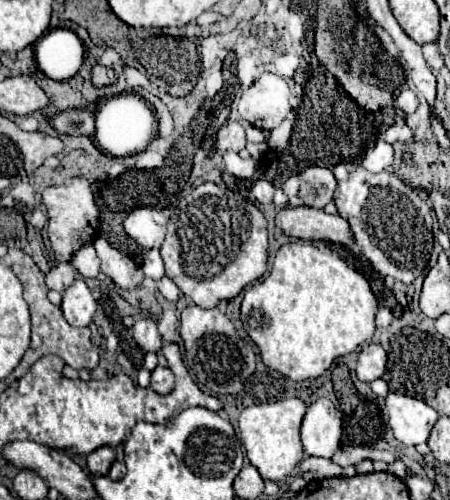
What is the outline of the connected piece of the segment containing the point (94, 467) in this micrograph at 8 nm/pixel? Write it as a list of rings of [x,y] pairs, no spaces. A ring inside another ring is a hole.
[[[98,447],[96,451],[92,451],[88,455],[88,471],[94,475],[94,477],[102,477],[102,475],[108,475],[110,471],[110,465],[112,461],[116,459],[116,451],[112,447]]]

